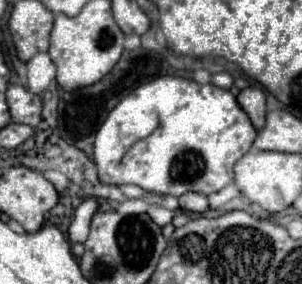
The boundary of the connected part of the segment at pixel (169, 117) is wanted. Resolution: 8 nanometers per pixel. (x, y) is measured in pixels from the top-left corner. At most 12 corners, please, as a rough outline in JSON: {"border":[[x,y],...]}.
{"border":[[176,75],[96,134],[102,184],[212,194],[256,130],[230,90]]}

